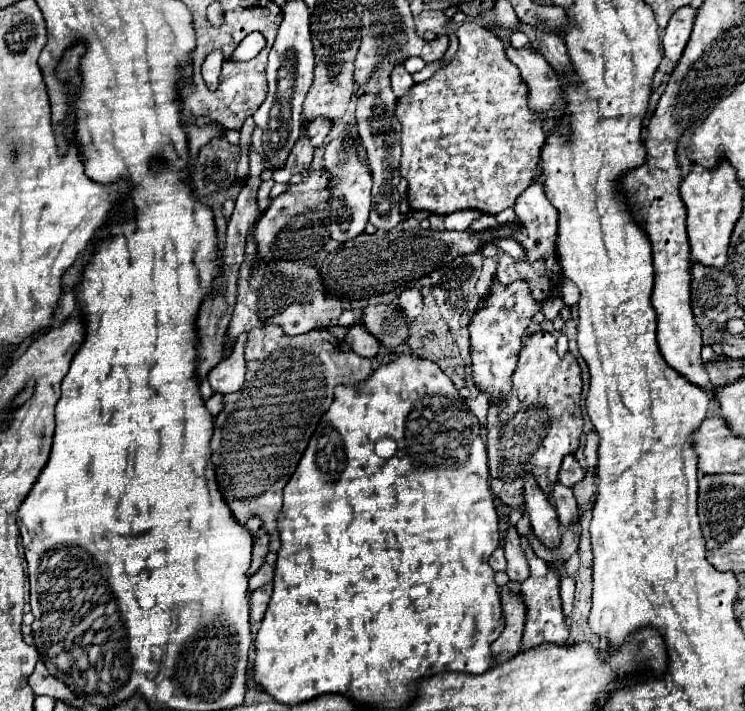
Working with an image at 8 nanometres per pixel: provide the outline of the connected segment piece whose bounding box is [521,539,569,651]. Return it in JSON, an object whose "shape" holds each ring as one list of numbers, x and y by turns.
{"shape":[[521,539,523,553,529,563,529,577,521,583,521,593,527,605,527,623,525,623,525,635,523,635,523,651,529,651,541,643,555,643,555,645,565,645,567,641,567,625,565,625,565,615,561,611,561,599,559,599,559,577,549,569,549,565,539,559,527,539]]}

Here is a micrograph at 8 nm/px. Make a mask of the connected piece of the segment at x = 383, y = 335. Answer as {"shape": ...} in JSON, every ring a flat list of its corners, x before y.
{"shape":[[397,305,367,307,363,311,361,323,387,347,397,347,409,337,409,323]]}

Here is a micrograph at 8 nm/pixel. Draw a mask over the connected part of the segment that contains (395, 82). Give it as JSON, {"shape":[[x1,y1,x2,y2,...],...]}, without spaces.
{"shape":[[399,65,399,67,393,69,393,73,391,73,391,87,393,87,393,93,395,93,397,99,405,97,405,95,411,91,413,85,415,85,415,81,413,81,413,77,405,71,403,65]]}

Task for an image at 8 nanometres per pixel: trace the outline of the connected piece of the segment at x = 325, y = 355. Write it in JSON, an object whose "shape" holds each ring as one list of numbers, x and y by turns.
{"shape":[[265,325,263,329,251,329,245,343,245,361,247,375,245,385,237,393,223,395,223,411,215,417,213,437,211,437,211,463,215,465,219,491,231,509,233,517,245,525,251,517,261,517,265,531,271,537,271,553,279,551,279,535,277,535,277,513,281,509,281,491,289,477,293,475,311,433,315,431,321,415,329,409,333,401,333,387,339,383,359,383,361,371,357,367,365,367,369,359,357,353,343,353,337,345,335,355,335,339,329,329,313,329,303,335,285,335,277,325]]}

